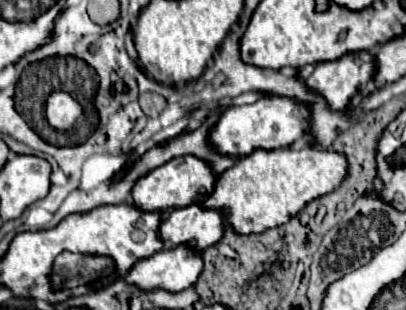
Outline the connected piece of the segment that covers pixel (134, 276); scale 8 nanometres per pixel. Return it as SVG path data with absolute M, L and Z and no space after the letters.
M170 246L166 250L160 250L158 254L152 254L150 258L144 258L142 262L136 262L124 278L126 278L126 282L130 282L130 286L138 286L140 290L162 288L162 290L170 290L174 294L174 292L190 288L198 280L200 272L202 272L200 252L194 252L186 246Z

